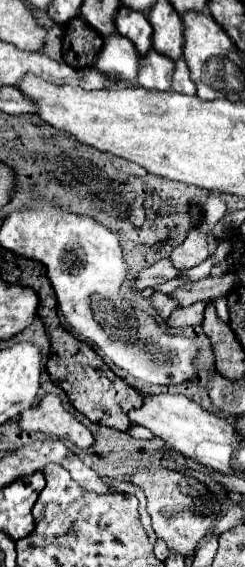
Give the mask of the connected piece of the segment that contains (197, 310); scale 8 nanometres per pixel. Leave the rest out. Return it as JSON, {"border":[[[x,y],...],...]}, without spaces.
{"border":[[[200,301],[196,305],[190,307],[178,307],[172,311],[168,325],[172,327],[186,327],[186,325],[200,325],[204,319],[204,309],[206,309],[206,301]]]}

